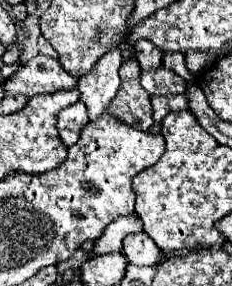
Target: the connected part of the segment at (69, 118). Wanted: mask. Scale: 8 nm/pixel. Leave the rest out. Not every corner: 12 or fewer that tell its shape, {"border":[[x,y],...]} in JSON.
{"border":[[83,101],[59,113],[61,141],[71,147],[89,123]]}

